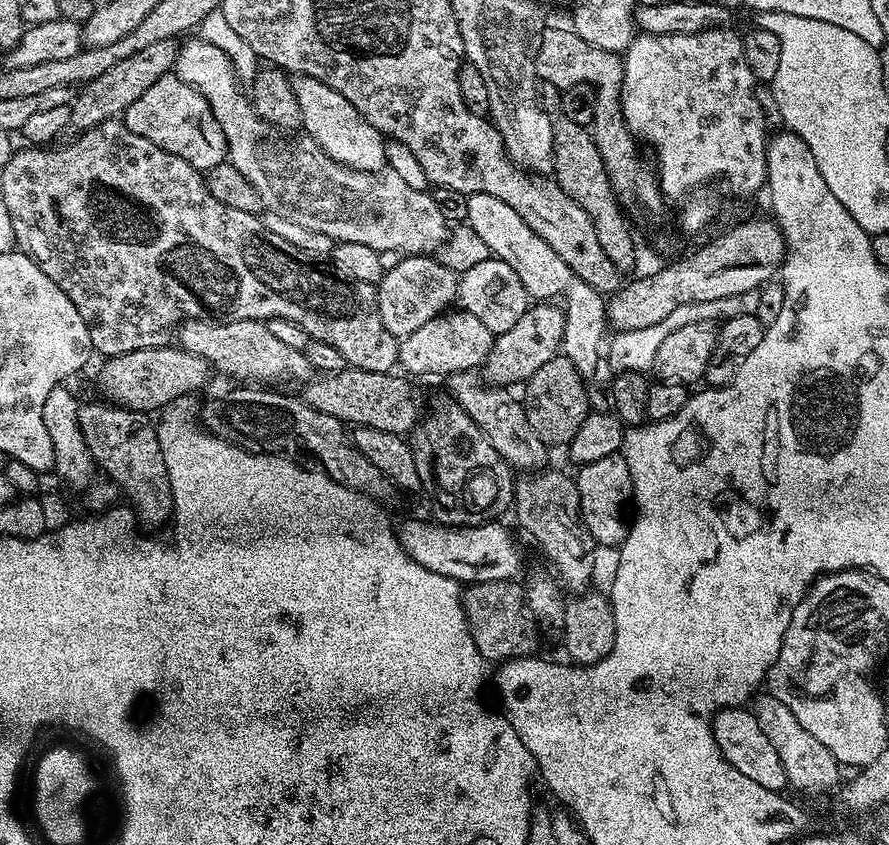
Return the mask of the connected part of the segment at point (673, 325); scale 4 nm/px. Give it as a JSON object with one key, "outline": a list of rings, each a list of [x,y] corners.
{"outline":[[[759,291],[743,292],[741,296],[730,296],[712,302],[678,306],[678,310],[666,314],[666,318],[662,318],[662,322],[654,322],[654,326],[642,326],[642,330],[616,332],[613,335],[613,340],[610,341],[611,339],[609,339],[606,344],[606,357],[610,362],[613,373],[647,373],[654,362],[654,354],[658,354],[658,346],[667,336],[674,334],[674,330],[679,330],[681,326],[690,326],[701,322],[720,322],[729,316],[751,316],[758,310],[758,296]]]}

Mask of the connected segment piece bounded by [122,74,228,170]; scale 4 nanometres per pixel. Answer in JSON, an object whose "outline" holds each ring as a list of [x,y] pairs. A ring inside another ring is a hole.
{"outline":[[[175,74],[158,78],[158,82],[138,98],[138,102],[125,110],[122,123],[134,134],[154,142],[154,146],[165,148],[170,154],[180,156],[195,168],[207,170],[225,163],[228,143],[206,98]]]}

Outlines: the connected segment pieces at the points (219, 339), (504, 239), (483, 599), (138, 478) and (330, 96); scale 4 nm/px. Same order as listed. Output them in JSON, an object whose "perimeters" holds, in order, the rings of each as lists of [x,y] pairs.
{"perimeters":[[[[185,320],[178,328],[178,344],[185,352],[206,358],[208,365],[215,371],[217,368],[220,372],[229,372],[234,379],[240,380],[236,382],[255,382],[264,386],[267,385],[267,380],[277,380],[280,384],[299,385],[314,376],[304,353],[291,349],[281,339],[274,338],[266,324],[258,320]]],[[[490,194],[468,197],[466,222],[484,241],[491,255],[506,262],[516,271],[531,299],[544,302],[554,298],[550,296],[564,296],[566,315],[560,350],[564,356],[570,358],[570,362],[574,363],[574,368],[578,370],[584,383],[593,385],[596,382],[596,365],[602,357],[604,330],[608,328],[607,301],[603,293],[594,290],[584,279],[578,278],[570,266],[567,266],[566,262],[563,262],[562,258],[551,250],[526,222],[523,222],[518,212],[500,198]]],[[[491,580],[469,584],[463,589],[464,613],[468,619],[468,632],[474,638],[485,661],[503,662],[516,656],[530,656],[537,651],[536,619],[530,614],[524,600],[524,588],[516,580]]],[[[99,402],[100,404],[79,405],[77,422],[81,426],[82,434],[85,436],[86,446],[89,447],[93,461],[98,468],[105,472],[107,479],[115,484],[117,489],[128,495],[127,503],[136,514],[137,521],[141,525],[149,524],[156,528],[164,519],[169,519],[174,508],[174,493],[170,488],[170,478],[166,470],[166,462],[162,458],[162,446],[158,442],[156,424],[146,418],[145,413],[131,412],[129,408],[119,407],[111,402]]],[[[309,76],[293,79],[291,83],[298,105],[298,116],[304,119],[303,131],[331,160],[356,172],[376,174],[385,167],[385,137],[374,126],[365,122],[362,114],[358,114],[358,110],[354,110],[354,106],[350,106],[350,102],[346,102],[346,98],[338,94],[338,90]]]]}

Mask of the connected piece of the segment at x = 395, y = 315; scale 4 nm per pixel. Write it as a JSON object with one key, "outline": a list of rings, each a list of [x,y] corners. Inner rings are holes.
{"outline":[[[405,255],[393,269],[385,271],[380,283],[375,285],[382,326],[397,338],[412,334],[443,313],[449,307],[447,304],[457,299],[457,285],[457,272],[440,264],[431,255]]]}

